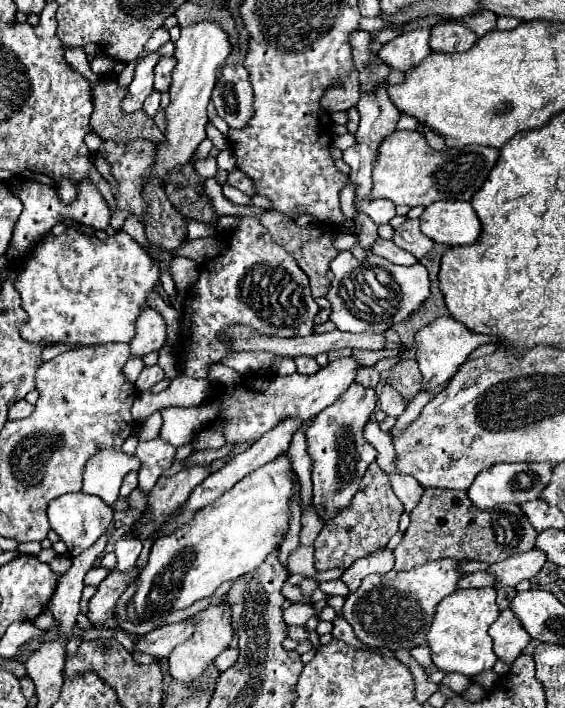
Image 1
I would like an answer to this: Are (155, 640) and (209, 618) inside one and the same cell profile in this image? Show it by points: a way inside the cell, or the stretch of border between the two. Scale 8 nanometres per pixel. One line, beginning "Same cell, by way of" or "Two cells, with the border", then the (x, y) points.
Two cells, with the border (167, 658), (174, 647), (177, 647), (191, 637), (195, 625), (189, 620)

